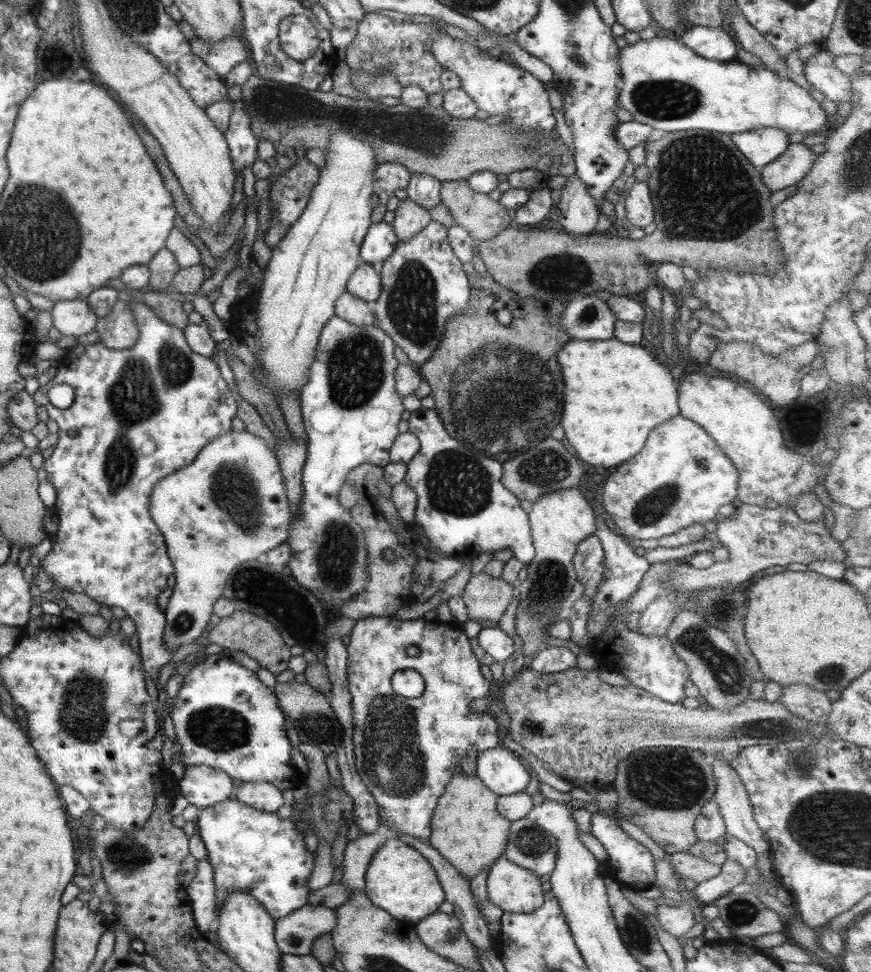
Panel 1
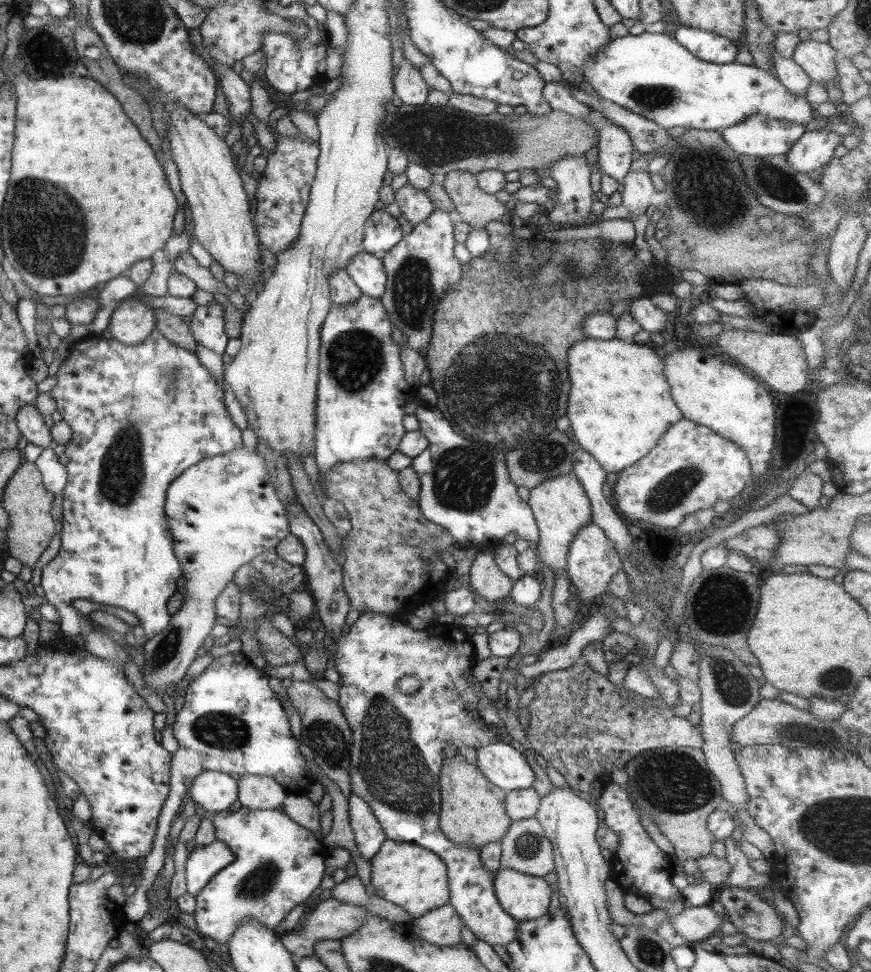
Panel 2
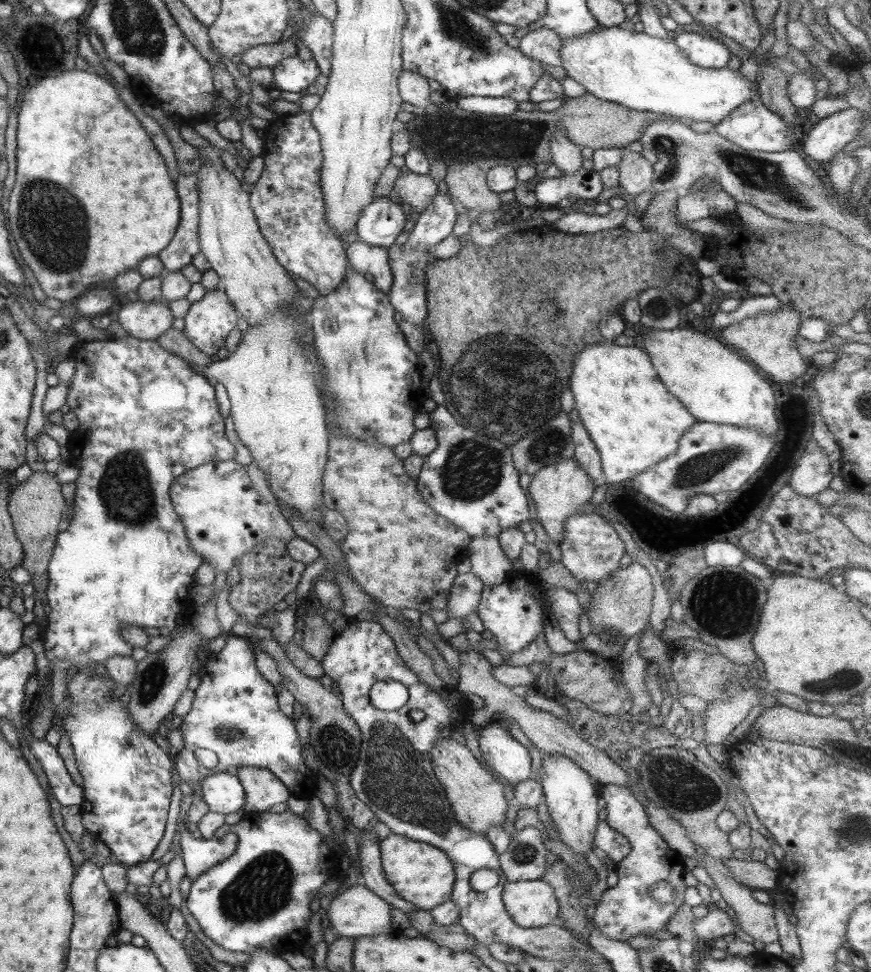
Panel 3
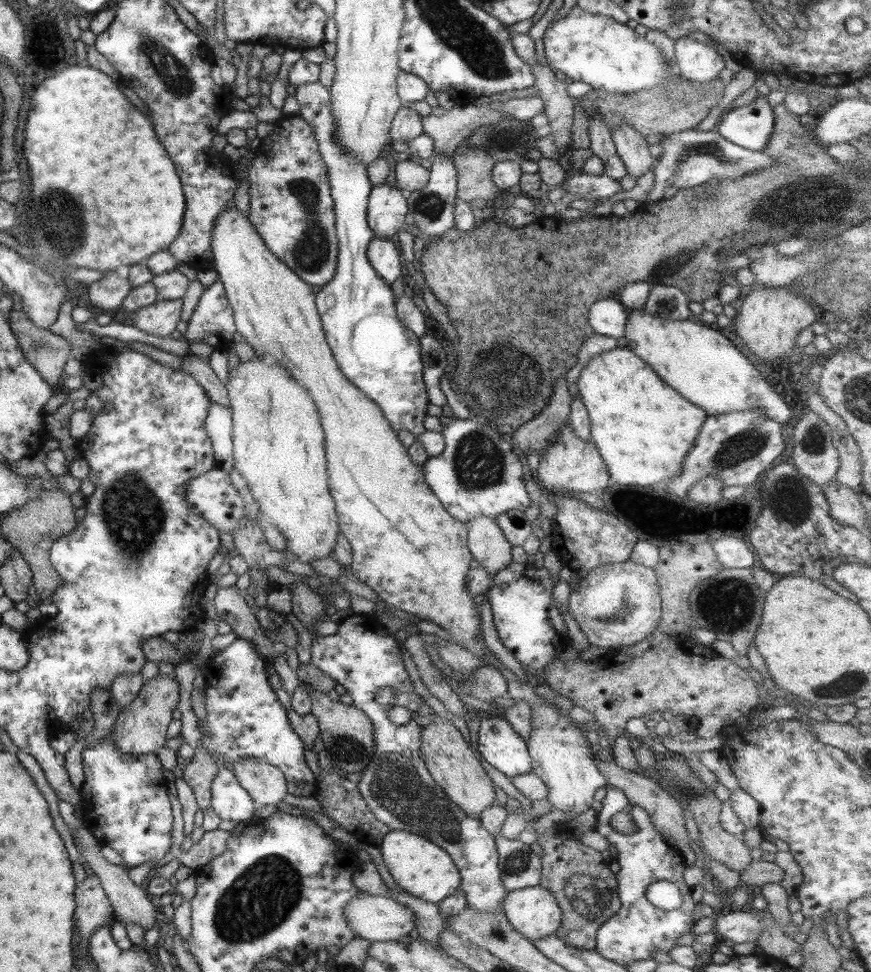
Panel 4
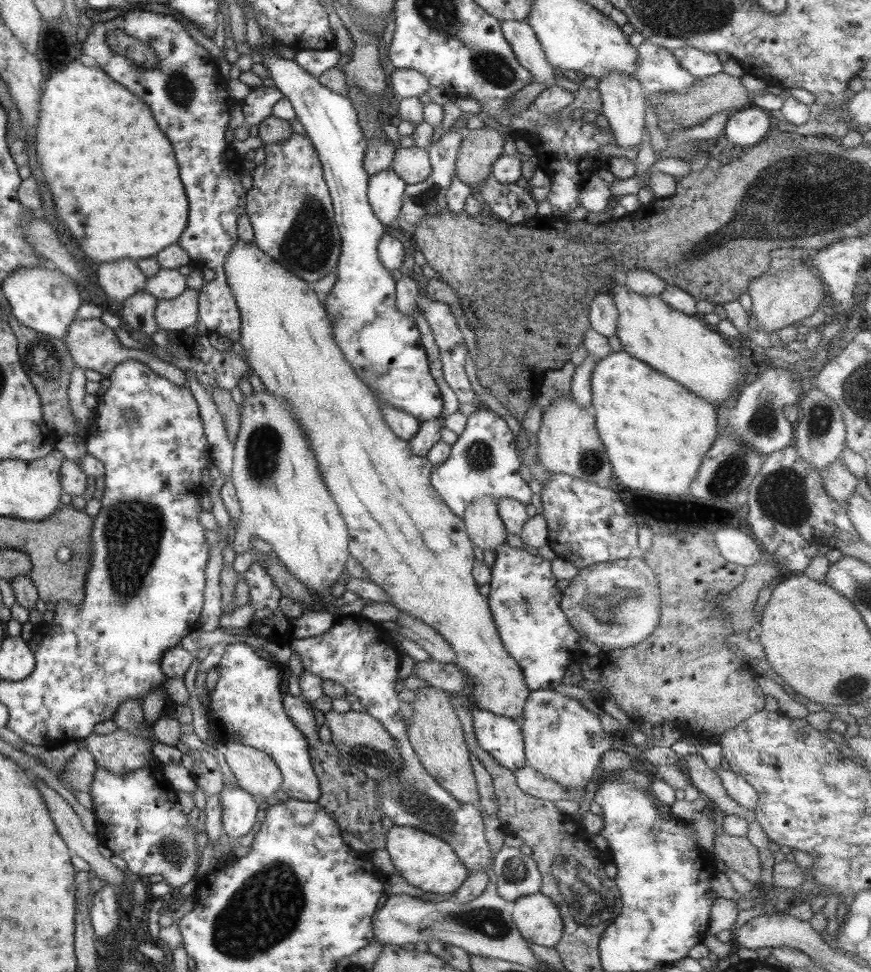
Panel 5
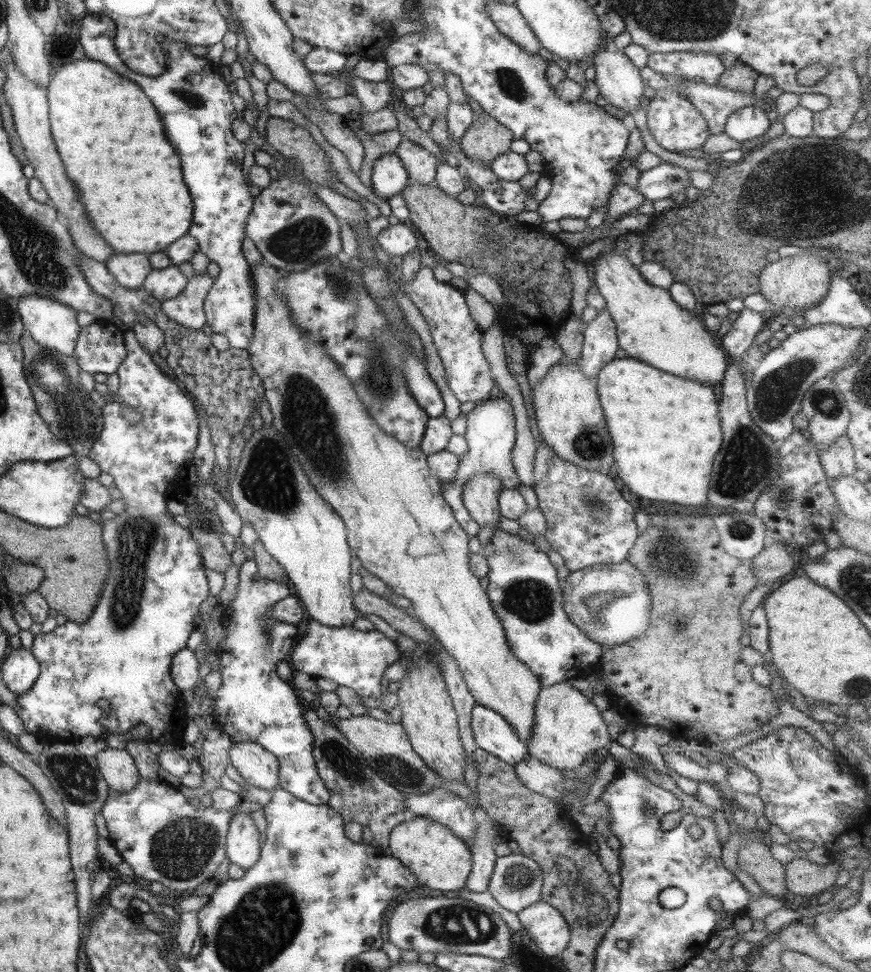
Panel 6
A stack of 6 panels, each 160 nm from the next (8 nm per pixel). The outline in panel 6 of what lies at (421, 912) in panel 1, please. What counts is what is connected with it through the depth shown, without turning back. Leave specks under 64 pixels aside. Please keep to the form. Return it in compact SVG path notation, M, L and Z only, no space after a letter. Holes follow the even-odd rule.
M422 816L403 821L391 829L387 853L407 868L421 887L427 886L442 892L463 888L471 870L469 847L451 834L448 828Z

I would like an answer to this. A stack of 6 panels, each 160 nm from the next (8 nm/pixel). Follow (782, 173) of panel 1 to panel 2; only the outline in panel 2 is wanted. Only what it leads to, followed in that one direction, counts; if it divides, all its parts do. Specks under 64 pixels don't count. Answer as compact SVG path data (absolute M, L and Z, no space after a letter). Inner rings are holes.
M814 124L795 142L785 154L788 166L797 173L810 174L822 168L833 158L833 150L841 144L841 136L835 132L814 130Z

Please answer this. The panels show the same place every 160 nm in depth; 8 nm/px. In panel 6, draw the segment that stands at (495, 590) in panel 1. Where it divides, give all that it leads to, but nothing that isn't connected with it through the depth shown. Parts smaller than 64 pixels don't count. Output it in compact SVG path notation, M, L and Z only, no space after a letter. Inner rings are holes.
M488 472L474 474L462 488L462 503L477 528L494 526L499 522L498 494L502 490L496 476Z

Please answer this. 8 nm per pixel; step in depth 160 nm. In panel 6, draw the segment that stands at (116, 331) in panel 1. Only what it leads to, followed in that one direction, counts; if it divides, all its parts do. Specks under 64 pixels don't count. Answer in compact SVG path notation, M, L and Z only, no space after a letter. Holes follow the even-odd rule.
M205 271L194 274L187 279L186 285L178 295L160 301L160 309L169 320L174 320L185 328L201 329L205 322L203 299L212 282L213 279Z

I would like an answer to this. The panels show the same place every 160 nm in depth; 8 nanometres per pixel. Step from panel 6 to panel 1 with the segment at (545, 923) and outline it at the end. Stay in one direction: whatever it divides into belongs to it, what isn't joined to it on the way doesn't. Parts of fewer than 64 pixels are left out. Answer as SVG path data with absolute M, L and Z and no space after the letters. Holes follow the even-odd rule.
M499 857L487 872L486 898L502 912L530 913L543 902L539 878Z

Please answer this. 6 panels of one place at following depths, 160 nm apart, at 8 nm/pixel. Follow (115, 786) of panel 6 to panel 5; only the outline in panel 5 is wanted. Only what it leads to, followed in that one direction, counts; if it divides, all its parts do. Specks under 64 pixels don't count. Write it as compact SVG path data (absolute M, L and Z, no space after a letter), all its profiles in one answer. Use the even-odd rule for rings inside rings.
M115 729L108 734L89 733L85 738L71 739L93 757L95 765L116 775L144 766L158 772L163 770L163 765L152 755L155 736L152 743L147 733L132 735Z

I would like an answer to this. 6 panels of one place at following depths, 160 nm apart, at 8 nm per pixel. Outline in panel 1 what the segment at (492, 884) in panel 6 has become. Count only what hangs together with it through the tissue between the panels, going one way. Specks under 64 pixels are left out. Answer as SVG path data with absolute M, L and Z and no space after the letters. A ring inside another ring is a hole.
M525 818L510 821L506 849L502 852L513 864L535 877L550 875L555 866L558 846L556 838Z

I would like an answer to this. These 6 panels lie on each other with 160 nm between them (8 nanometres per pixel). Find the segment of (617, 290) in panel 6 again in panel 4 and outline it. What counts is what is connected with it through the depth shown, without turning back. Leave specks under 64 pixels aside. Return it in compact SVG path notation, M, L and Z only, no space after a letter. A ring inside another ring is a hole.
M642 308L628 312L624 338L628 342L626 347L635 353L651 370L667 385L679 394L687 403L700 408L706 416L719 416L728 412L745 412L759 409L763 416L775 422L785 422L789 418L789 408L785 402L771 390L757 368L749 363L747 357L737 349L719 331L706 327L699 321L663 320L647 314Z

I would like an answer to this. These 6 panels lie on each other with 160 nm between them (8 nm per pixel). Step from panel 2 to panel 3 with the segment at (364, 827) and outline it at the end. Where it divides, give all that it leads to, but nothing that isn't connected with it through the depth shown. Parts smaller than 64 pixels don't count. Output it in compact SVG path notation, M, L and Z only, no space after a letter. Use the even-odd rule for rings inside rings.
M360 830L361 842L358 842L358 859L361 869L361 884L376 894L387 904L391 904L405 914L414 911L412 904L401 900L391 888L391 885L385 881L383 870L380 865L380 838L373 831Z

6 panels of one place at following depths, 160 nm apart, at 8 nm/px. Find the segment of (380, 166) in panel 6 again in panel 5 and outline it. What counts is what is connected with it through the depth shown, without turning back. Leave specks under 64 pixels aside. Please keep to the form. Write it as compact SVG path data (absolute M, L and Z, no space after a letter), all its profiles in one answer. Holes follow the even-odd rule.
M391 168L368 176L366 197L381 224L389 225L398 220L406 186Z

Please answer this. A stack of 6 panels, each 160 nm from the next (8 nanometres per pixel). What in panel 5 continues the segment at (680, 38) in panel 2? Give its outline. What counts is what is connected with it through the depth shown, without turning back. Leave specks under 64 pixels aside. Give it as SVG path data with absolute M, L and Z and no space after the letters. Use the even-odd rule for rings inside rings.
M682 46L671 50L679 66L695 79L721 73L722 63L715 53L705 52L692 46Z

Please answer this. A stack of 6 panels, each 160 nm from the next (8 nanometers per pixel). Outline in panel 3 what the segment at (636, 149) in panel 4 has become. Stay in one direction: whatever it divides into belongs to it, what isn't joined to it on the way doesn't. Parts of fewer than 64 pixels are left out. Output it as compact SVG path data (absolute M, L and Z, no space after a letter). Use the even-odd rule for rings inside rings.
M625 151L616 168L618 186L631 197L647 193L651 189L654 170L652 164L639 153Z

